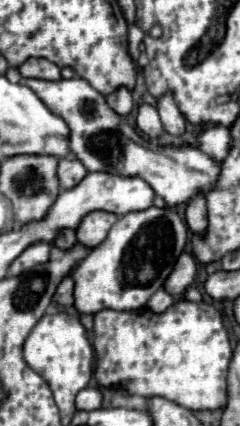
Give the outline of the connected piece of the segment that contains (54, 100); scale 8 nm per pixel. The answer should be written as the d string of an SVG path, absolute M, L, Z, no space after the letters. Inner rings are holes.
M74 76L56 82L22 78L20 84L28 86L52 114L60 116L68 124L70 152L86 166L88 172L140 176L154 188L158 196L166 200L168 206L186 204L198 194L208 194L218 184L222 162L214 160L192 144L156 146L148 142L120 116L116 118L116 112L106 104L106 98L98 90L94 90L84 78Z

